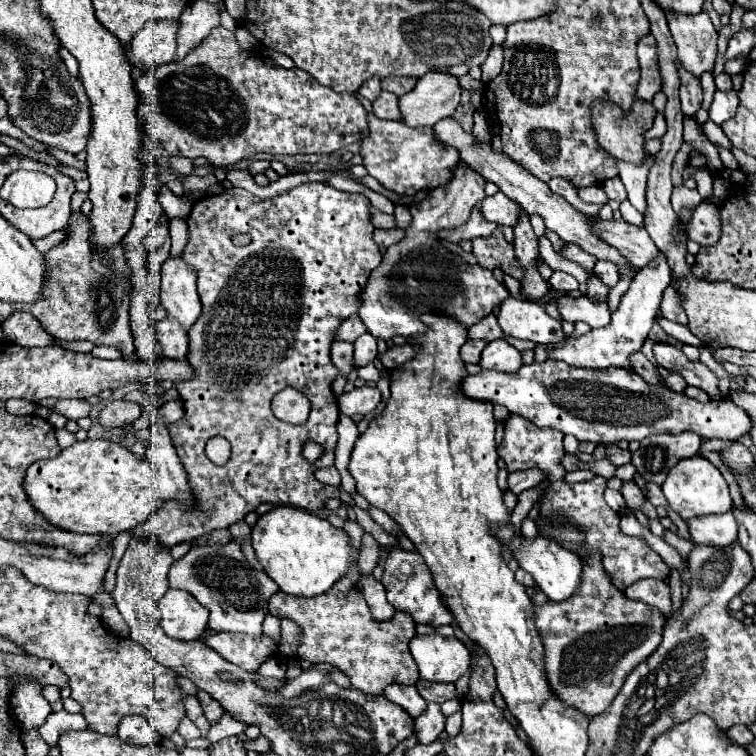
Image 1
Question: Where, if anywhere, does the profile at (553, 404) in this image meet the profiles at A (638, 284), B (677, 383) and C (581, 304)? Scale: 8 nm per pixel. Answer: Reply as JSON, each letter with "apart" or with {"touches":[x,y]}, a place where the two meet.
{"A":{"touches":[586,367]},"B":{"touches":[673,390]},"C":"apart"}

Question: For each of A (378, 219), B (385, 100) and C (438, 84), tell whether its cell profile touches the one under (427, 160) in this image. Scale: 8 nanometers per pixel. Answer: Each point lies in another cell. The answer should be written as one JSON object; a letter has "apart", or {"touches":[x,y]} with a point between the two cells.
{"A":"apart","B":{"touches":[380,117]},"C":{"touches":[415,126]}}

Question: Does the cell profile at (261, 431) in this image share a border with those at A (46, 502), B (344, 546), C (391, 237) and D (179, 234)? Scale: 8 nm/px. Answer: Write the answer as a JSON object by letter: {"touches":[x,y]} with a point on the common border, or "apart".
{"A":{"touches":[148,519]},"B":{"touches":[302,508]},"C":{"touches":[375,241]},"D":{"touches":[187,237]}}

